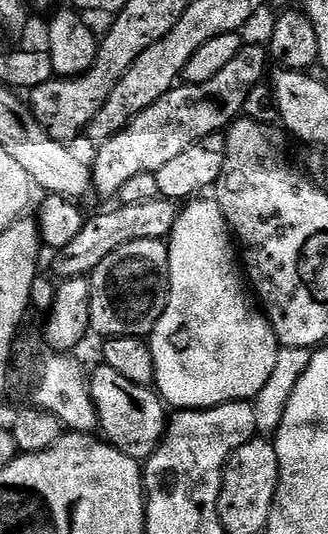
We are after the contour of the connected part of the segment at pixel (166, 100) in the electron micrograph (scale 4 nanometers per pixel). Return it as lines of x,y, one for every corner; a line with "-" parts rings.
246,43
236,55
236,59
232,59
232,63
228,63
228,67
220,71
220,75
208,79
208,83
203,85
182,83
170,89
160,99
156,99
152,107
140,111
140,115
136,115
136,119
132,119
129,125
121,129
116,136
110,137
97,146
98,154
95,155
94,161
92,160
93,192
97,195
99,193
102,197
117,198
120,190
132,179
136,179
136,175
158,173
160,167
166,166
175,155
180,155
180,151
185,151
191,143
204,139
204,135
229,130
230,126
243,116
244,99
248,99
252,87
263,84
265,77
262,76
266,73
266,65
268,66
267,50
263,46
261,49
258,45

